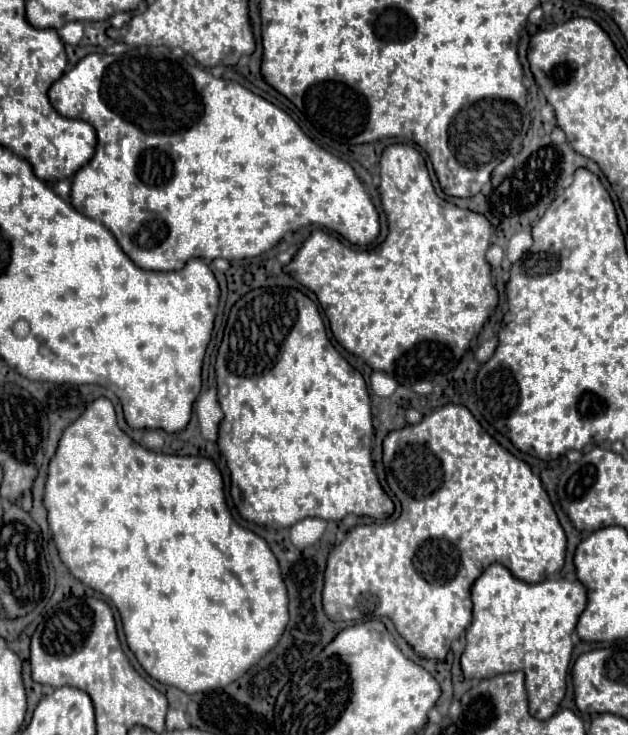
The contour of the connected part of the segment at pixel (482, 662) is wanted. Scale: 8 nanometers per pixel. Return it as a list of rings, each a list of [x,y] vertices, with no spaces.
[[[501,563],[489,565],[483,575],[475,581],[471,589],[473,599],[473,623],[467,629],[467,645],[461,655],[461,669],[467,679],[471,677],[493,677],[503,671],[525,671],[527,693],[529,693],[529,711],[535,719],[549,719],[565,697],[567,691],[567,671],[573,653],[573,633],[579,615],[587,605],[587,589],[581,581],[543,581],[543,583],[525,583],[511,575]]]

